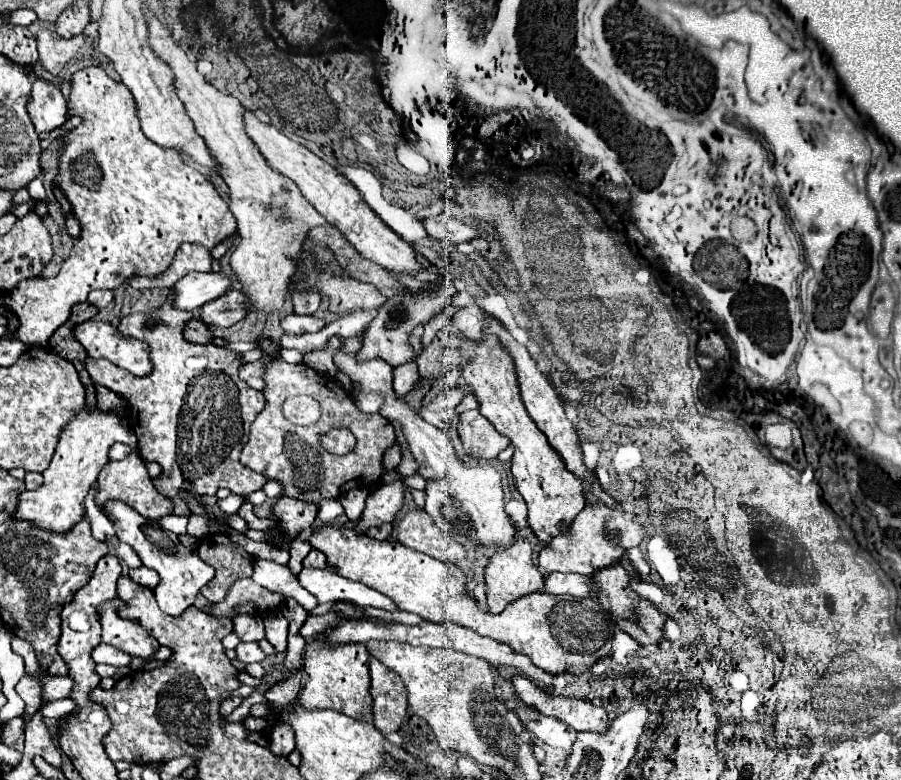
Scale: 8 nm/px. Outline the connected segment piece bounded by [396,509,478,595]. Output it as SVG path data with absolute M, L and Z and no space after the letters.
M412 509L404 513L404 517L396 525L396 539L410 549L422 551L438 561L460 567L466 575L466 595L472 595L478 581L464 547L448 535L442 535L430 515L426 515L426 511Z

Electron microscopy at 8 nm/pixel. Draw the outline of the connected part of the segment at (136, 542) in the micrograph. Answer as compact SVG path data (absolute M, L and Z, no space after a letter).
M114 499L112 503L106 503L104 515L114 523L118 539L122 543L128 543L138 553L138 557L142 559L142 565L154 569L160 575L160 585L153 590L160 610L169 615L184 613L186 607L194 603L194 597L198 595L198 591L214 577L214 569L208 563L204 563L196 555L196 551L186 549L174 533L164 531L158 525L158 521L142 517L138 511L130 509L130 505L122 501Z

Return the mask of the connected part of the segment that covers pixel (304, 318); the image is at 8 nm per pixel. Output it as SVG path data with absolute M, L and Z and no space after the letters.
M288 315L286 319L282 319L282 327L286 333L292 335L302 335L302 333L314 333L320 331L320 327L326 327L326 321L314 317L314 315Z

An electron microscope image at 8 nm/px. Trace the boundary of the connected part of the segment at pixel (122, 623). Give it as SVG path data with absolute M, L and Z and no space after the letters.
M118 597L110 603L102 603L102 641L128 655L150 657L158 649L158 641L154 641L140 623L122 619L118 615L122 607L124 603Z

